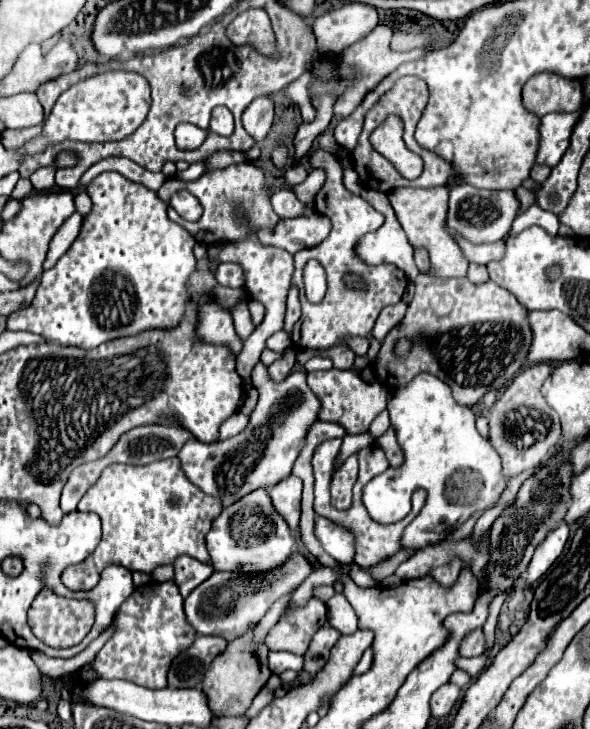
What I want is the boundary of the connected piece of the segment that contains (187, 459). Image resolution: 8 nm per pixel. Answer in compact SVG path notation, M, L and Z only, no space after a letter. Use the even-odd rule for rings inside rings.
M258 362L252 370L252 384L258 388L260 400L244 432L216 444L202 444L192 438L178 454L186 476L206 494L216 496L222 508L228 508L228 504L234 504L234 500L244 498L256 488L268 490L290 476L306 432L316 422L320 410L320 402L308 388L306 372L302 370L294 370L284 382L274 384L266 374L266 366Z

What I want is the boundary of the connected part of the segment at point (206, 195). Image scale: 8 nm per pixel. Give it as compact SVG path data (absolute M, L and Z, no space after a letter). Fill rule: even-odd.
M238 164L238 166L230 166L226 170L214 170L210 174L200 176L194 182L186 182L184 190L194 194L200 200L200 204L204 206L202 218L198 222L186 222L172 208L168 208L168 216L174 222L180 222L192 236L198 238L198 242L202 242L206 246L242 240L248 232L258 232L262 228L272 229L280 220L270 206L268 178L254 164ZM234 212L244 212L244 216L246 216L244 224L240 224L240 220Z

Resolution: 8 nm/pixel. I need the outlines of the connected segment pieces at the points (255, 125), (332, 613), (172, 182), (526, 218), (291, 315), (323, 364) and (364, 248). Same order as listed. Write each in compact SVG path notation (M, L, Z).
M260 96L250 102L244 110L242 120L246 132L255 140L255 145L245 154L249 162L254 162L261 154L260 144L266 138L274 118L274 104L268 96Z
M336 594L334 598L328 600L328 622L330 626L334 626L336 630L340 630L342 635L349 635L354 633L358 629L357 616L350 606L350 602L342 596L342 594Z
M168 178L166 182L164 182L164 186L158 190L158 196L160 196L160 200L162 202L170 202L170 196L174 194L174 192L178 192L180 190L180 180L176 180L176 178Z
M534 204L534 206L530 206L528 210L516 217L512 224L512 230L510 230L510 236L516 236L516 234L520 234L522 230L526 230L526 228L530 228L530 226L540 226L540 228L544 228L548 234L556 236L560 222L558 222L558 216L554 216L554 214L542 210L540 206Z
M290 286L290 292L288 292L288 310L286 310L286 326L284 326L284 330L286 330L288 334L292 332L292 326L296 324L298 318L300 318L298 288L296 288L296 286Z
M316 356L316 358L308 360L304 368L306 368L308 372L314 372L314 370L330 370L330 368L332 368L332 360L330 360L330 358L320 358L320 356Z
M372 189L362 190L360 196L367 202L372 202L372 206L382 212L386 220L376 232L356 242L356 256L372 266L396 264L406 272L408 280L414 280L418 276L418 268L414 264L414 248L404 236L404 230L400 228L400 222L396 220L392 206L388 204L388 196Z

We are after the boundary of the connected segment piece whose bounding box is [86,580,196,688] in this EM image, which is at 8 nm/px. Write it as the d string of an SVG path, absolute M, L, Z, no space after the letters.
M174 580L168 582L148 582L144 586L134 588L128 600L120 606L114 618L114 634L96 654L96 658L86 664L92 668L98 678L106 680L128 680L148 688L164 688L168 686L168 668L172 660L184 652L184 648L192 646L196 638L196 630L186 622L186 614L182 608L182 596Z

